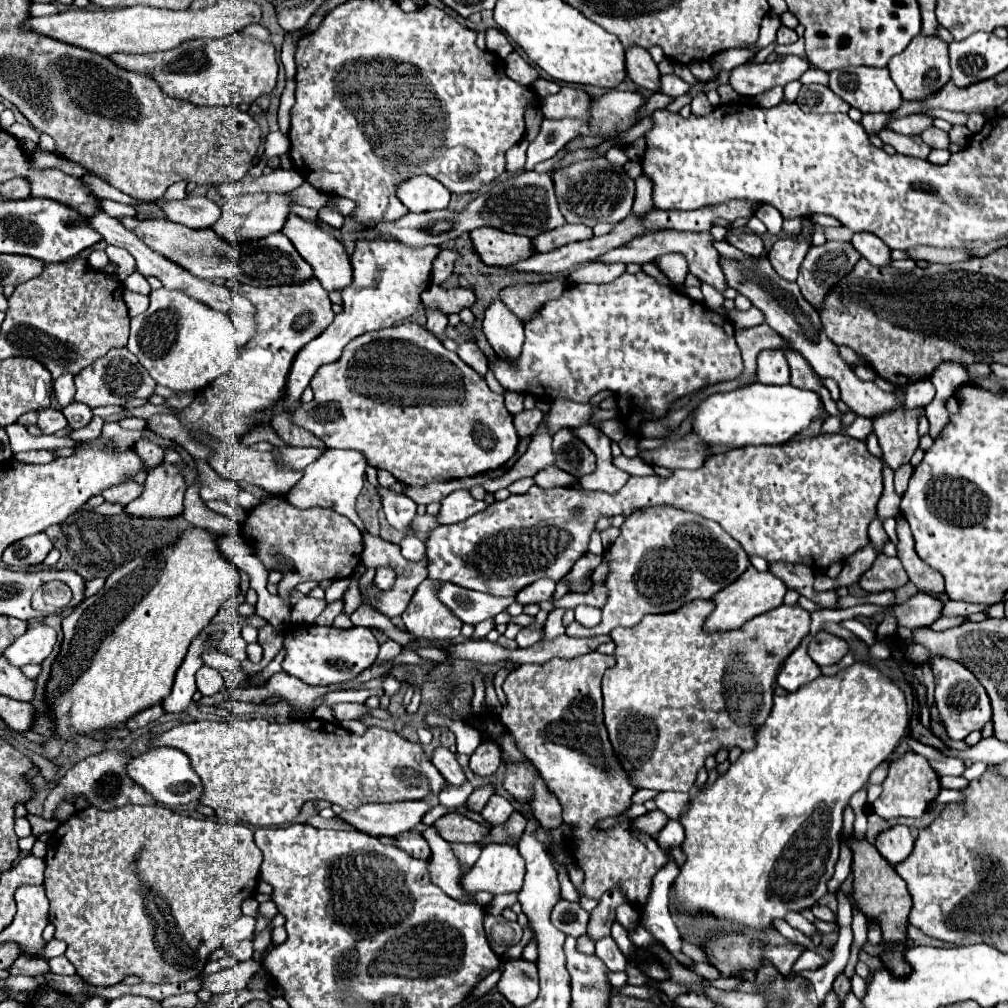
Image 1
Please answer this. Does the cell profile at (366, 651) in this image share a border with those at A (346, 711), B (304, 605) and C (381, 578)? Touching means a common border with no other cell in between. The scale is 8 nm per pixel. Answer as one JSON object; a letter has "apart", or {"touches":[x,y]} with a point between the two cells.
{"A":"apart","B":{"touches":[302,624]},"C":"apart"}

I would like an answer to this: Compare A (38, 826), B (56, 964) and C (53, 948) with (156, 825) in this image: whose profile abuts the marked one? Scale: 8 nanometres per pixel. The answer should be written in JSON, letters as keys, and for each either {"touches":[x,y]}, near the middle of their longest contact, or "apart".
{"A":{"touches":[56,828]},"B":{"touches":[71,963]},"C":{"touches":[62,941]}}

